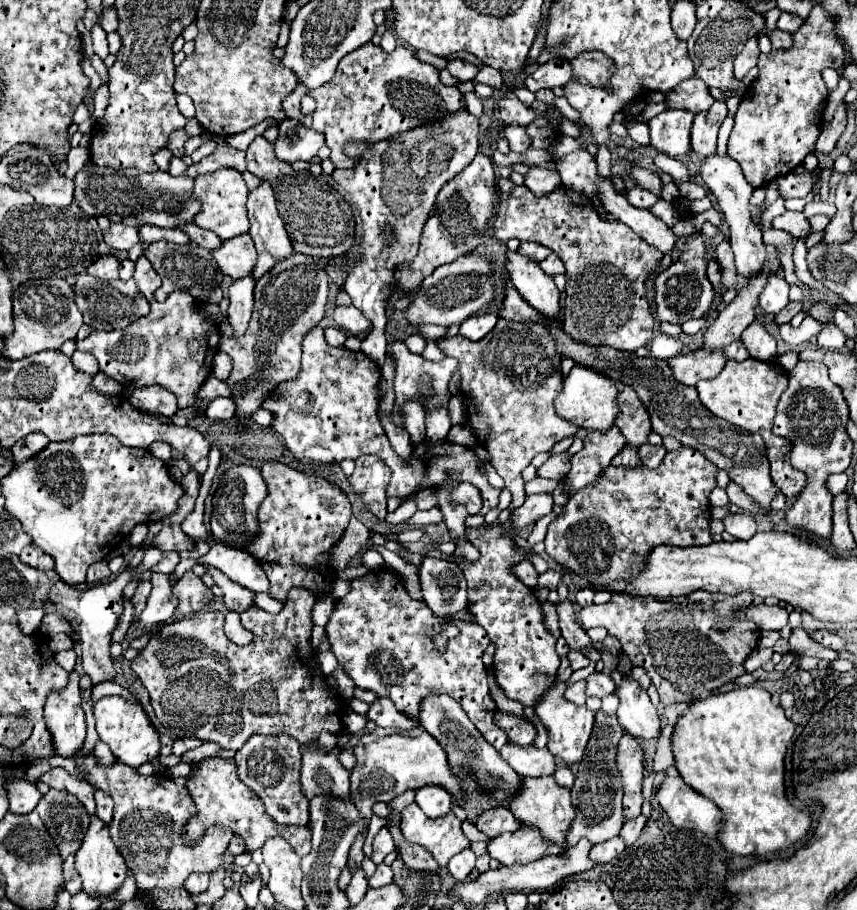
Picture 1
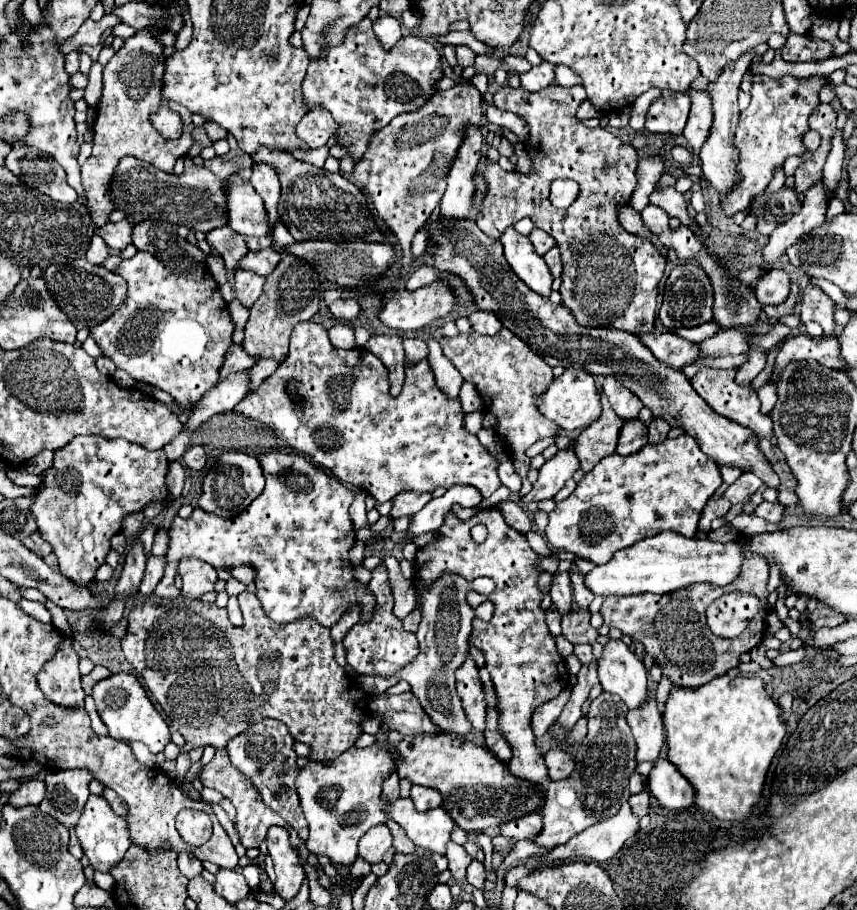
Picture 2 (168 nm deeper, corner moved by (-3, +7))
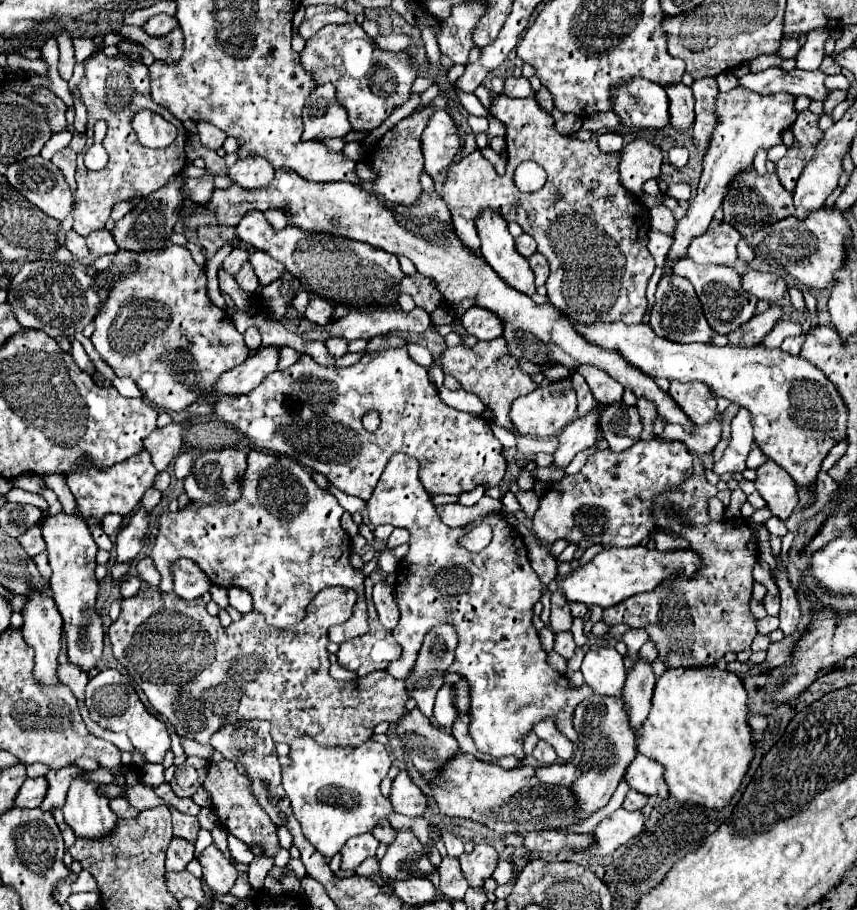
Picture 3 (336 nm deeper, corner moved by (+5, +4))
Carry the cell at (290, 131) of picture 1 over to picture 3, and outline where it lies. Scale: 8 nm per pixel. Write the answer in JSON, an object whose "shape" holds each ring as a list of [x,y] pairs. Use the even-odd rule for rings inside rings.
{"shape":[[[321,84],[311,92],[309,100],[305,102],[303,124],[305,124],[305,140],[347,136],[353,130],[347,120],[345,108],[337,104],[333,84]]]}

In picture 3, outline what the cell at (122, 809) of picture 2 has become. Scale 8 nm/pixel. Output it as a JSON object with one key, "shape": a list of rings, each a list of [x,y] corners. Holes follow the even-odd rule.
{"shape":[[[113,798],[111,808],[119,818],[135,818],[139,812],[125,800],[125,798]]]}

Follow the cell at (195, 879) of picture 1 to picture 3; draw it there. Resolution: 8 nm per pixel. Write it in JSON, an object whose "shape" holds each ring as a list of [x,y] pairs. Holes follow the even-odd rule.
{"shape":[[[173,838],[169,848],[167,848],[167,860],[165,866],[167,870],[179,872],[185,870],[185,866],[195,858],[195,846],[189,844],[189,840],[181,840],[181,838]]]}

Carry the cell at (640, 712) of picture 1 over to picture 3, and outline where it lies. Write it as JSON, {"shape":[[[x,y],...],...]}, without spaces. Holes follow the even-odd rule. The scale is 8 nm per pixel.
{"shape":[[[615,648],[589,650],[583,658],[581,672],[595,694],[621,696],[625,684],[623,656]]]}

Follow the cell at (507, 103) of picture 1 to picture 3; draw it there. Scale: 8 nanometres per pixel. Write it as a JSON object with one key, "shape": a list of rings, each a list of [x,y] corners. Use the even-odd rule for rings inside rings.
{"shape":[[[505,94],[495,96],[491,114],[499,118],[507,128],[507,168],[505,174],[497,174],[495,166],[481,156],[479,150],[469,154],[467,158],[455,162],[447,170],[447,178],[443,184],[443,200],[451,212],[453,230],[457,238],[469,249],[479,249],[480,240],[477,234],[475,218],[483,208],[497,210],[507,222],[517,222],[525,234],[531,234],[537,242],[537,250],[547,258],[551,266],[551,274],[547,278],[547,296],[549,302],[559,308],[565,316],[593,324],[603,320],[609,314],[609,322],[625,322],[625,324],[641,324],[643,314],[647,310],[645,288],[655,270],[653,256],[647,250],[649,242],[649,210],[641,206],[643,202],[637,196],[629,196],[619,182],[619,152],[605,154],[599,150],[595,140],[581,142],[575,136],[565,136],[555,130],[553,118],[539,108],[535,98],[509,98]],[[535,160],[547,172],[547,182],[541,190],[533,194],[523,194],[517,190],[513,182],[515,168],[525,162]]]}

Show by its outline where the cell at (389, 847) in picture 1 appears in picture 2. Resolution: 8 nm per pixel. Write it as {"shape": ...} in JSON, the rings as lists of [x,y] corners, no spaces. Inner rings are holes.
{"shape":[[[377,825],[373,829],[369,829],[369,833],[365,833],[359,841],[359,855],[363,859],[367,859],[369,863],[379,863],[383,859],[383,853],[393,845],[393,837],[391,831],[387,829],[387,825]]]}

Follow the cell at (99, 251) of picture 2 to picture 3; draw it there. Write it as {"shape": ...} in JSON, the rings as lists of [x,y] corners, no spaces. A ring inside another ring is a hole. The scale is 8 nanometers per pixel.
{"shape":[[[69,230],[69,232],[67,232],[65,246],[67,246],[67,250],[69,250],[75,258],[87,258],[87,256],[89,256],[89,250],[87,250],[87,246],[85,246],[85,238],[79,236],[75,230]]]}

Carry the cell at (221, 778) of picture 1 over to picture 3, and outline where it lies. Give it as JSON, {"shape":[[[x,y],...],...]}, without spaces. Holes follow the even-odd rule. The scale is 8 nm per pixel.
{"shape":[[[221,760],[221,762],[213,762],[209,766],[207,772],[207,780],[203,784],[209,794],[211,794],[211,802],[213,808],[219,816],[219,820],[223,822],[223,826],[235,834],[241,842],[245,844],[261,844],[267,852],[267,856],[275,856],[275,852],[279,850],[279,840],[277,840],[277,826],[271,822],[271,818],[261,810],[261,806],[257,804],[255,796],[251,794],[251,780],[243,774],[239,774],[235,770],[235,764],[229,760]]]}

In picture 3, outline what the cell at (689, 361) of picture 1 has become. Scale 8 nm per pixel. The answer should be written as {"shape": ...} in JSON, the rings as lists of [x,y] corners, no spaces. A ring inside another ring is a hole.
{"shape":[[[769,306],[769,310],[765,310],[763,314],[753,316],[753,320],[749,320],[743,328],[735,330],[729,334],[731,344],[735,346],[757,346],[763,342],[763,338],[771,332],[771,328],[783,318],[781,316],[783,310],[779,306]]]}

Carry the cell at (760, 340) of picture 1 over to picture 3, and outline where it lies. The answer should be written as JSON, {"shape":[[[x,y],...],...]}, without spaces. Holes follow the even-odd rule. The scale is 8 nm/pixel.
{"shape":[[[681,258],[673,266],[673,274],[683,276],[693,284],[693,288],[701,300],[703,314],[705,314],[709,326],[717,334],[729,334],[729,332],[741,328],[747,320],[751,320],[757,300],[753,300],[753,296],[749,296],[749,292],[743,292],[741,276],[735,272],[735,268],[717,266],[717,264],[703,266],[703,264],[695,264],[691,258]]]}

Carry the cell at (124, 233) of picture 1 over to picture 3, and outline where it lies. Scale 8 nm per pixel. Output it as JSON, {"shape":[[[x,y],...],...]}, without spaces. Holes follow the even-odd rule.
{"shape":[[[97,230],[97,232],[89,234],[87,236],[87,248],[93,256],[105,256],[105,254],[113,254],[119,250],[109,230]]]}

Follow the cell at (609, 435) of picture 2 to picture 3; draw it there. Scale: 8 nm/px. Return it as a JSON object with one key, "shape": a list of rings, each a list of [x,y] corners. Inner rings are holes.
{"shape":[[[573,372],[571,380],[573,380],[573,388],[577,392],[577,412],[579,412],[579,416],[585,416],[587,412],[591,412],[595,408],[595,398],[589,392],[589,386],[585,384],[585,380],[579,372]]]}

